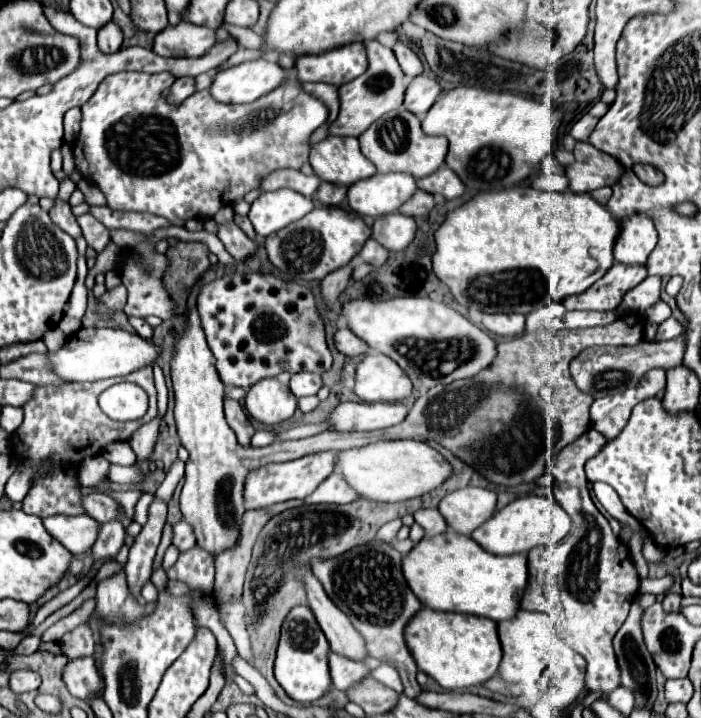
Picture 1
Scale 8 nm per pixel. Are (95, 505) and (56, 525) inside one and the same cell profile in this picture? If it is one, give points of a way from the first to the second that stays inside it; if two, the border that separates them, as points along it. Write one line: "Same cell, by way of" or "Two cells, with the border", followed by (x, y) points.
Two cells, with the border (85, 495), (82, 499), (85, 513), (101, 525)

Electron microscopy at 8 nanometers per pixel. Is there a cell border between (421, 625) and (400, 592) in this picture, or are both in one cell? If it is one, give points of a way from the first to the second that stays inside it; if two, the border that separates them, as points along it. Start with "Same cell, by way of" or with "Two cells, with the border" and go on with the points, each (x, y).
Two cells, with the border (419, 671), (415, 658), (412, 656), (411, 651), (408, 650), (407, 642), (404, 638), (404, 630), (407, 623), (423, 607)

